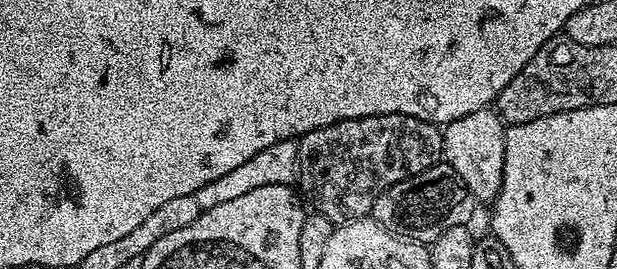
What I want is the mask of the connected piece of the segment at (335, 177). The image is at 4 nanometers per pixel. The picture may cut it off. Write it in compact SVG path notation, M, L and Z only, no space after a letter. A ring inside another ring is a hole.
M401 113L339 121L330 127L308 132L299 138L298 144L302 185L304 181L303 196L310 199L315 212L329 217L333 223L367 218L382 191L386 191L394 183L405 181L407 177L426 171L431 165L437 164L444 155L444 134L441 126L431 125L428 121Z

